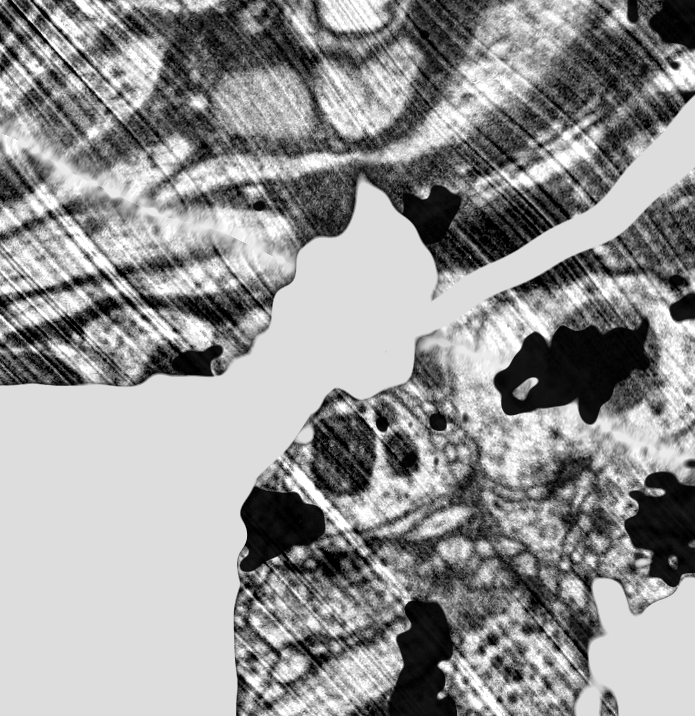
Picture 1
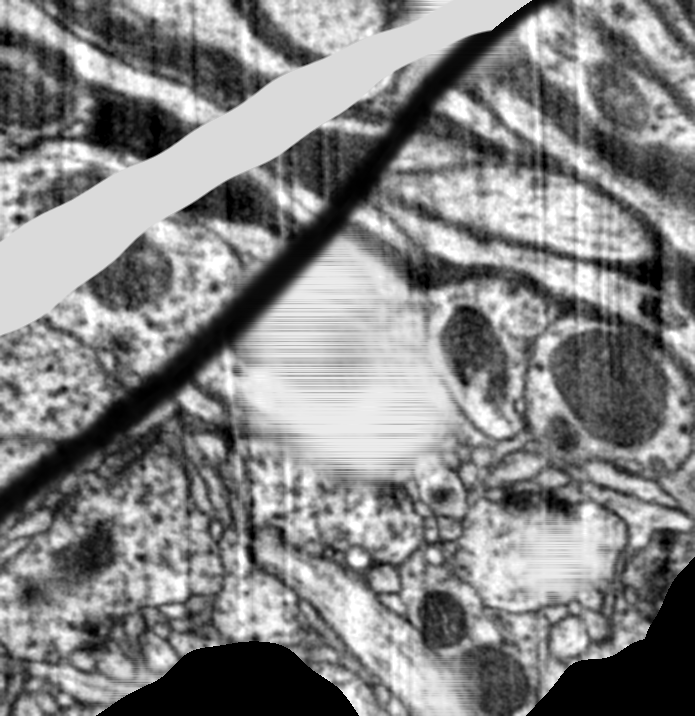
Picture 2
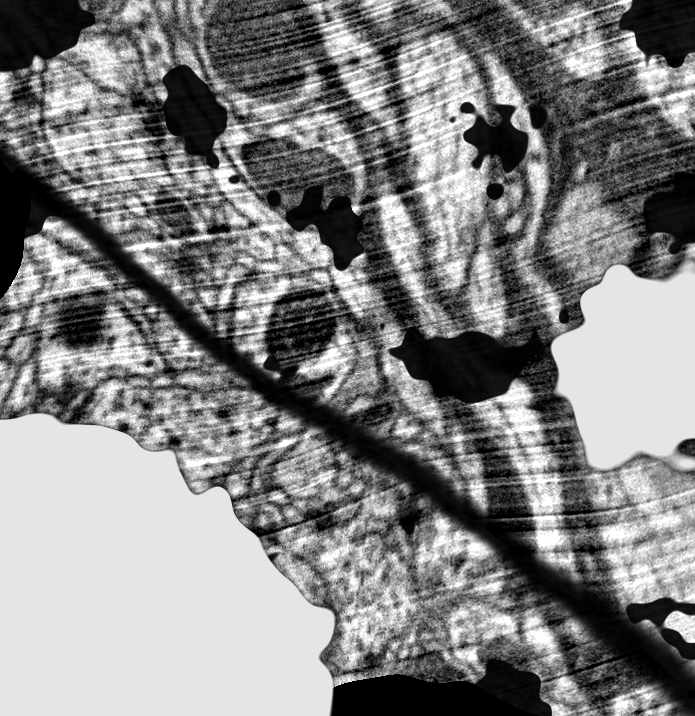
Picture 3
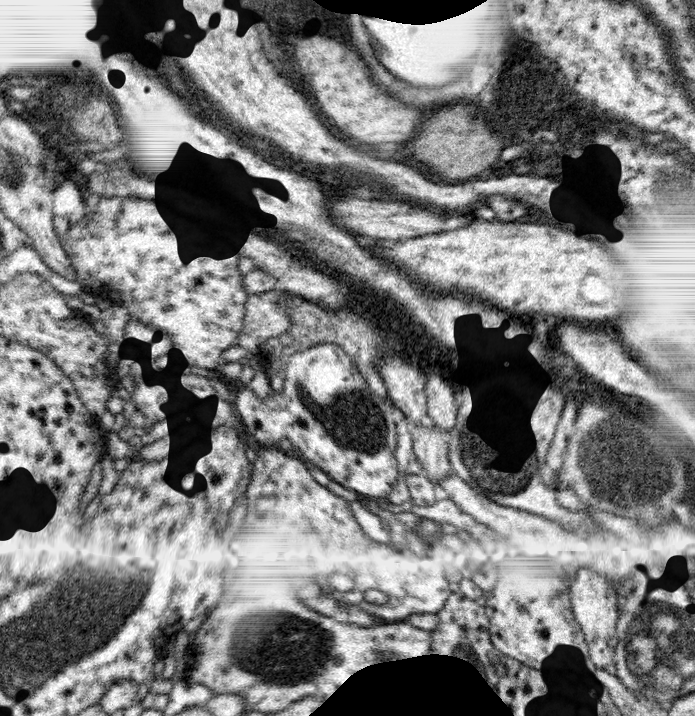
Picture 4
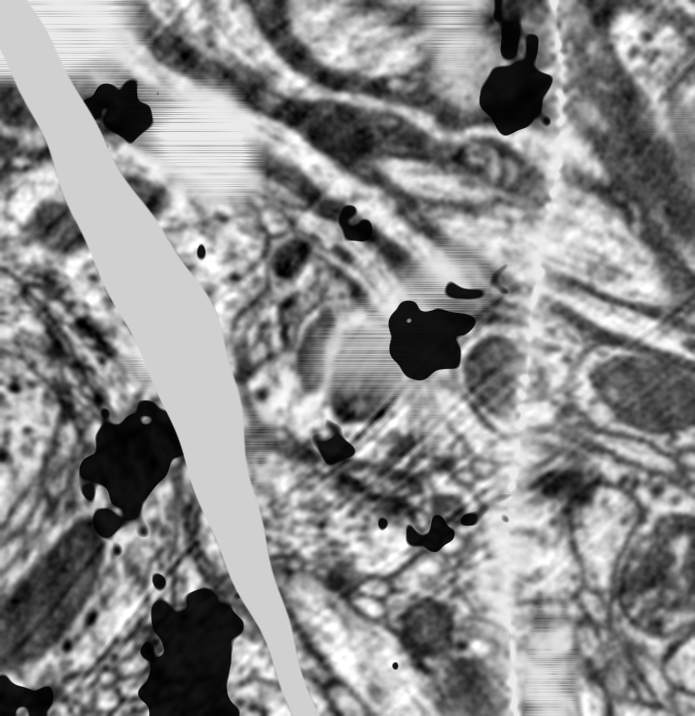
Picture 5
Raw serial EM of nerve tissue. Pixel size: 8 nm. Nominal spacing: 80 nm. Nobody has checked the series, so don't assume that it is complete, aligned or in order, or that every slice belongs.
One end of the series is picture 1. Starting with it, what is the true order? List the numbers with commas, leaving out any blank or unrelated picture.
1, 2, 5, 3, 4

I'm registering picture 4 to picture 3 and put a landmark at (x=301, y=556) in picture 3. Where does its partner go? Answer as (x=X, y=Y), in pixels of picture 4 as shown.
(x=76, y=392)

